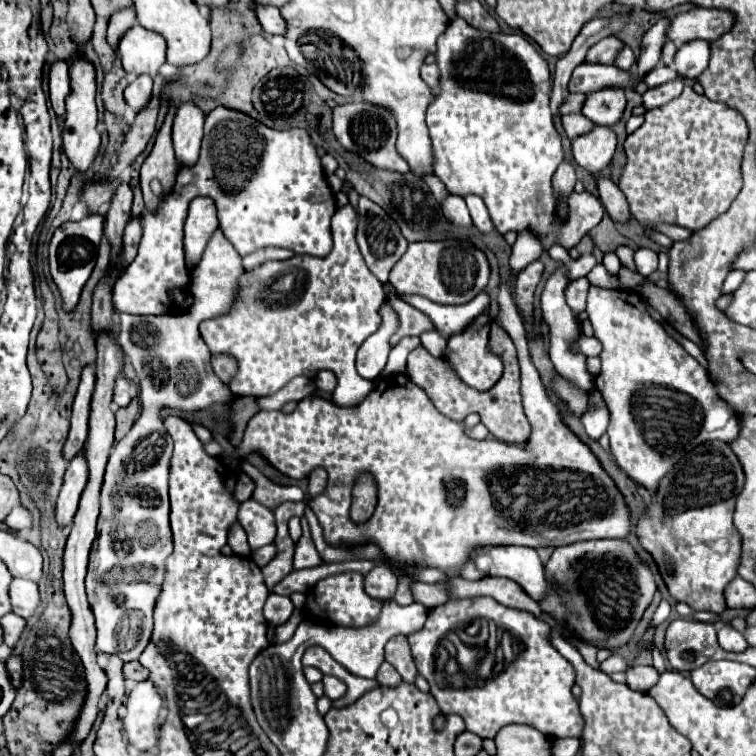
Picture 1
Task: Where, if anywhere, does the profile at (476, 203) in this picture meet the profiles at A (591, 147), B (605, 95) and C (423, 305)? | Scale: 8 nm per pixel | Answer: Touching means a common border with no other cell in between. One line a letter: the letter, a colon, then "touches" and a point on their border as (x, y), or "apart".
A: apart
B: apart
C: apart

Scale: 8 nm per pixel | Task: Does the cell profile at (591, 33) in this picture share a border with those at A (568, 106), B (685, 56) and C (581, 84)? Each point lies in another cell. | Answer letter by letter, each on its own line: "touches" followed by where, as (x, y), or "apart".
A: touches (561, 103)
B: apart
C: touches (570, 76)

